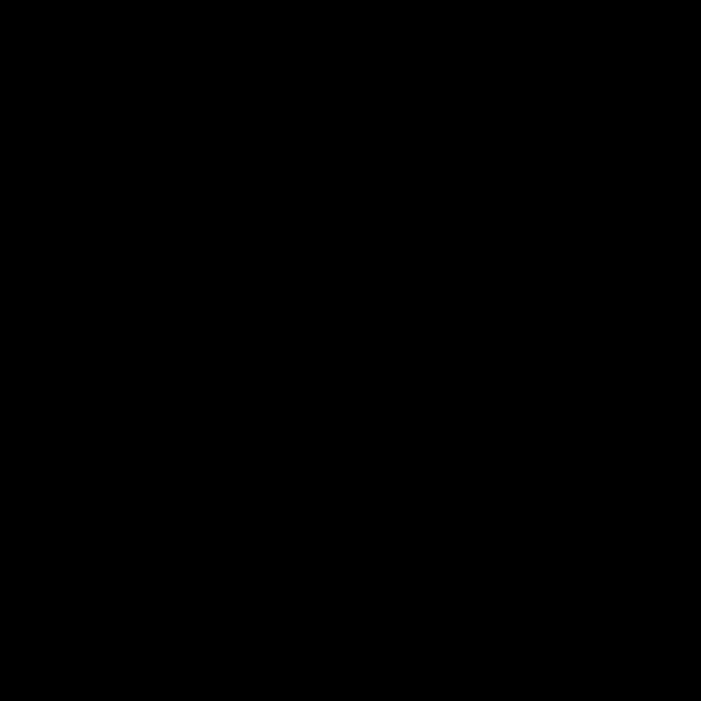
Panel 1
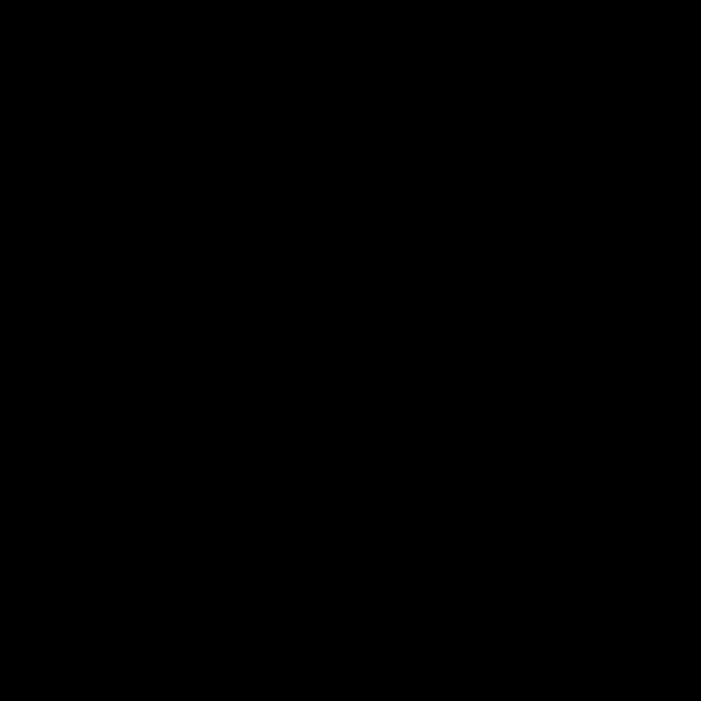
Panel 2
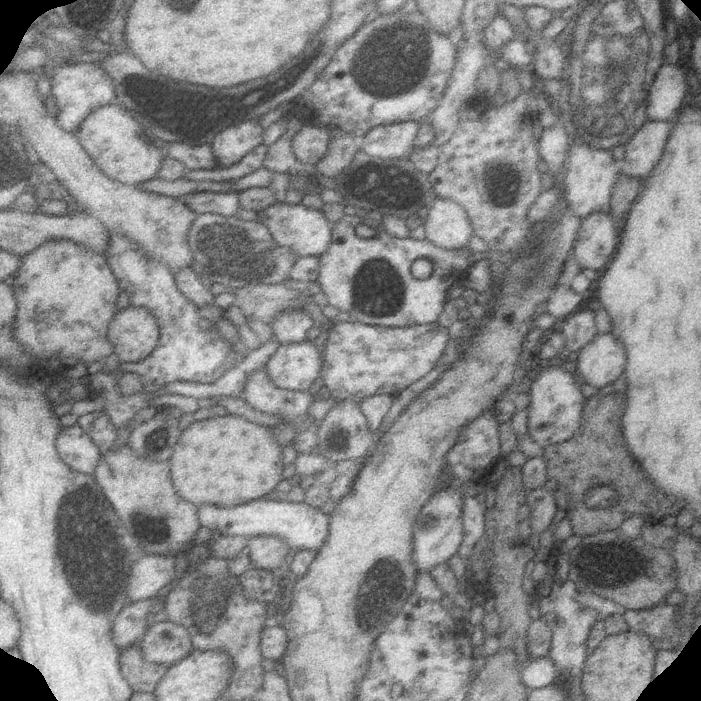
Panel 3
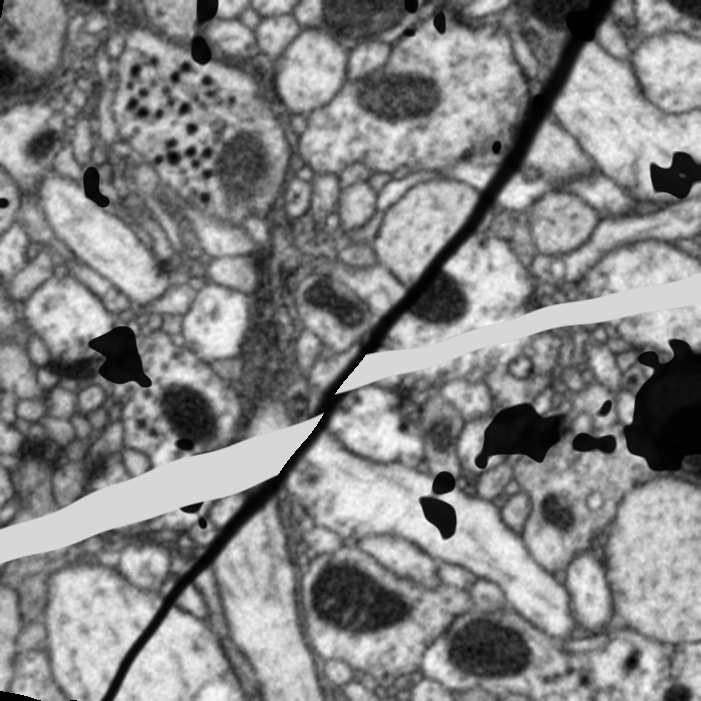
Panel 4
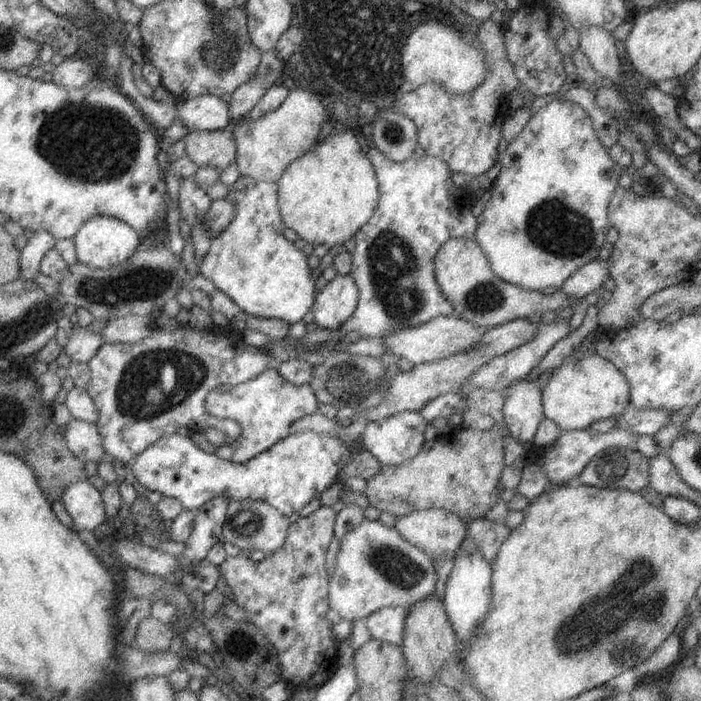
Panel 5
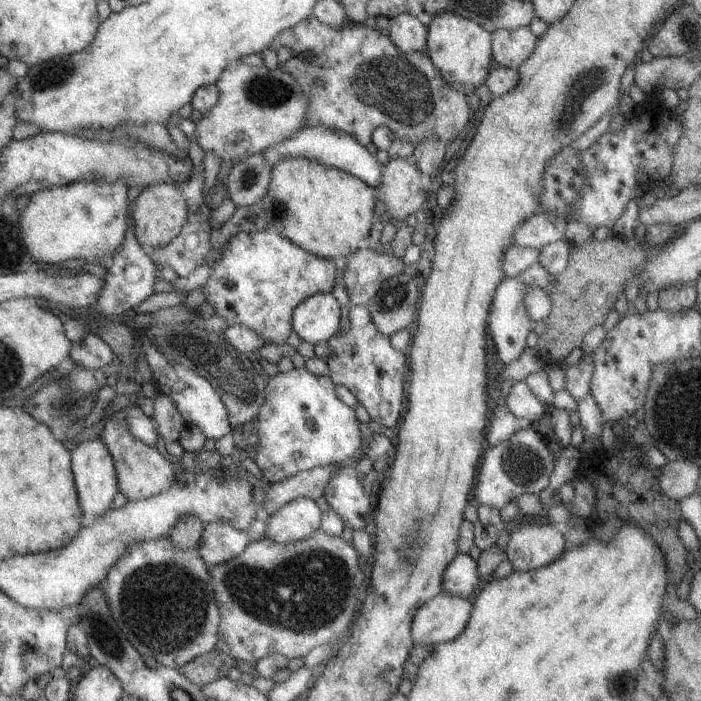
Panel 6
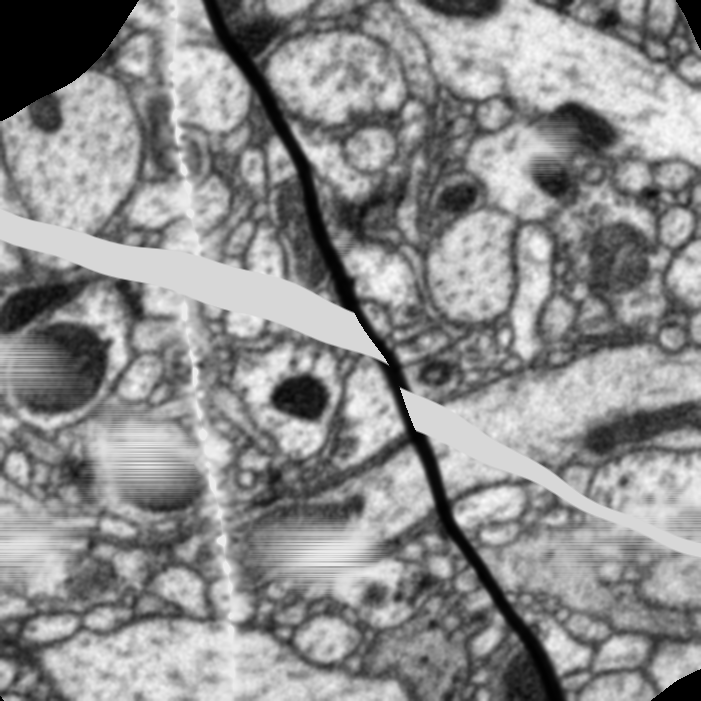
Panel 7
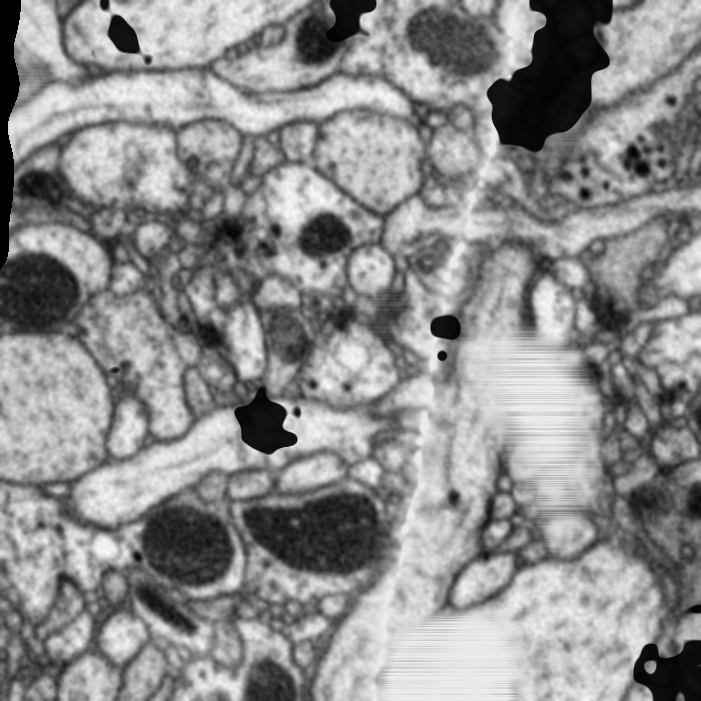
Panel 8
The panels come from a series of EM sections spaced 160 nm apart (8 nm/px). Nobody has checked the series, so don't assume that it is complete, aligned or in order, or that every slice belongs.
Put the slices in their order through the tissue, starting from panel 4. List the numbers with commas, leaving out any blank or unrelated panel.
4, 8, 6, 7, 3, 5

